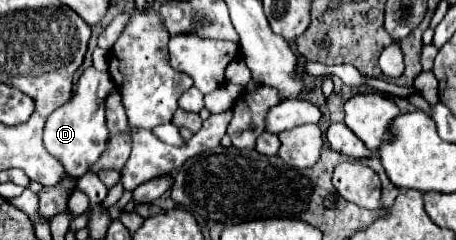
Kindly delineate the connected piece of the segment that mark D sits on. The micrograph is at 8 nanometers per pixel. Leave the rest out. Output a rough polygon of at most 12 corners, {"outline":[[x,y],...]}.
{"outline":[[85,68],[45,122],[45,148],[73,178],[105,150],[107,72]]}

